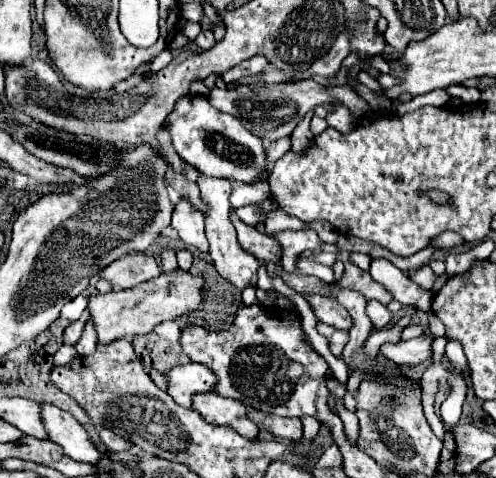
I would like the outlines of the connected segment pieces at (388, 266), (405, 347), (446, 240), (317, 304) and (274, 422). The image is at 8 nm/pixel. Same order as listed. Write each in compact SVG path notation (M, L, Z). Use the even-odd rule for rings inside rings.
M374 258L370 264L370 276L382 284L394 300L400 304L412 304L412 306L426 306L426 312L432 304L432 292L422 290L416 282L412 282L402 270L398 270L392 262L384 258Z
M418 336L408 342L396 342L396 344L384 344L380 346L380 354L388 360L396 362L398 366L416 366L430 358L432 354L432 338L430 336Z
M442 232L440 236L430 240L430 246L434 246L434 248L452 248L456 244L462 244L462 242L464 240L456 232Z
M312 294L312 298L306 298L316 314L316 318L324 324L330 324L334 328L350 328L352 326L352 318L348 314L348 310L344 310L344 306L340 306L340 302L336 302L336 298L324 298L318 294Z
M248 408L248 418L252 418L252 422L256 422L260 428L268 430L276 438L284 438L284 440L302 438L300 418L280 418L280 416L272 416L272 414L254 410L254 408Z

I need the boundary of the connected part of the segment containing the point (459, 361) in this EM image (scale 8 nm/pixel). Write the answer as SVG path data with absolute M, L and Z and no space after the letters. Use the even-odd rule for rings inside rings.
M454 340L448 342L446 358L448 358L448 362L450 362L454 372L462 372L464 376L468 376L468 362L466 362L466 356L464 356L462 346L458 342L454 342Z

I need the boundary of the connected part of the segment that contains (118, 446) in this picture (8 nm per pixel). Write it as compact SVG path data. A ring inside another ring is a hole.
M100 430L98 434L100 434L102 444L104 444L108 450L112 450L112 452L122 452L122 450L128 450L128 448L132 446L128 440L116 436L112 430Z

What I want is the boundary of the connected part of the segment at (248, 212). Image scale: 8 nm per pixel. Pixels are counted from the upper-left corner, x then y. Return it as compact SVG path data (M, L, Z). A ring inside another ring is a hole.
M242 206L242 208L238 208L238 210L236 210L236 216L238 216L242 222L250 224L250 226L256 226L256 222L264 220L264 218L260 218L260 216L256 214L256 208L254 208L254 206Z

